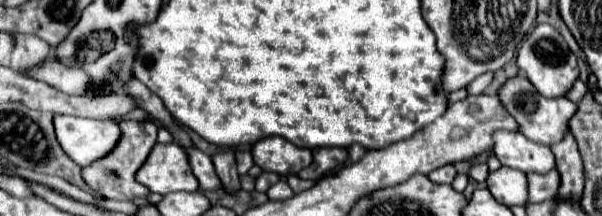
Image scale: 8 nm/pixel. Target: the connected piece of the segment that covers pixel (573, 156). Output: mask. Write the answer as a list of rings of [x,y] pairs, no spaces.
[[[565,132],[563,140],[551,146],[551,152],[555,154],[555,168],[561,178],[559,198],[581,200],[585,176],[583,176],[583,160],[577,150],[575,138],[569,132]]]

